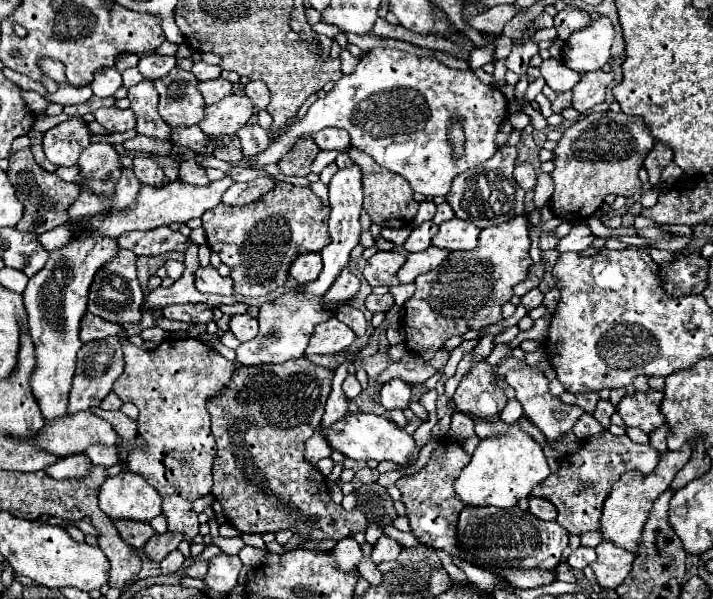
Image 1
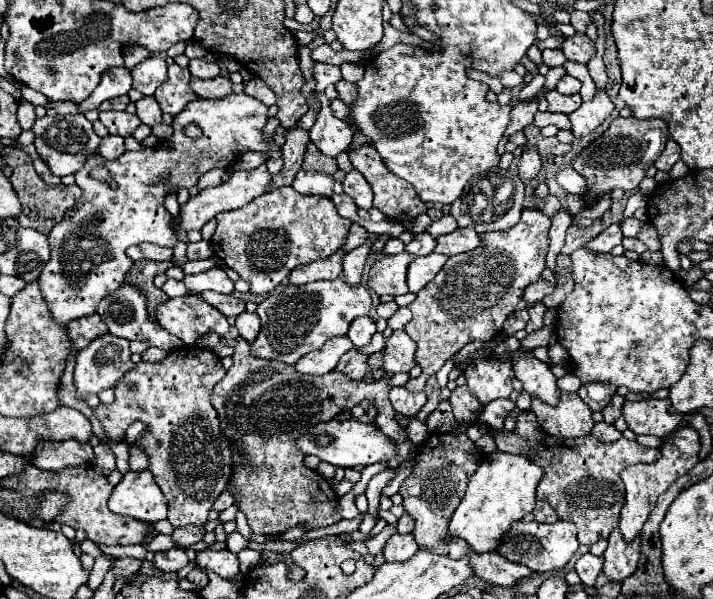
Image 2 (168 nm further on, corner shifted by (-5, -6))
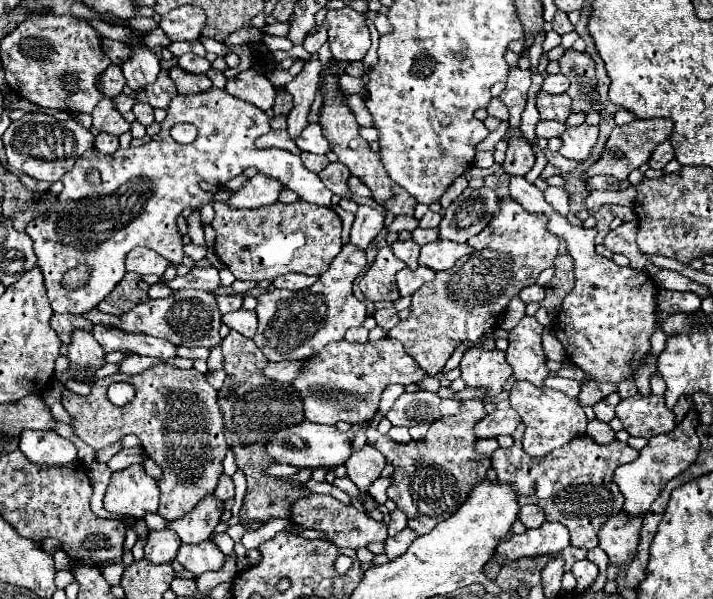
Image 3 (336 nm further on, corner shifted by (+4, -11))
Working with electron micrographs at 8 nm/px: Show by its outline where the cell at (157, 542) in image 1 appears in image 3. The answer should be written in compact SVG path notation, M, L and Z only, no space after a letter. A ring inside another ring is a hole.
M208 495L200 499L200 503L186 513L184 517L170 521L168 527L178 533L180 541L184 543L202 543L210 539L216 525L220 523L220 517L224 513L224 501L220 501L214 495Z

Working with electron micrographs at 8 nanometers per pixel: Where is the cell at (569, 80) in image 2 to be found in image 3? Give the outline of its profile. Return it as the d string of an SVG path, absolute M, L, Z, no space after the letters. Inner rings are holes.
M558 73L558 75L546 75L544 77L544 83L542 83L542 91L546 91L546 93L564 93L568 89L568 79L562 75L562 73Z

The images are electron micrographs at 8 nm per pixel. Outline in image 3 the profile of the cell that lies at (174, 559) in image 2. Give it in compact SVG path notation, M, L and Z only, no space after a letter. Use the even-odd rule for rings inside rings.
M162 529L162 531L150 531L148 543L144 547L148 561L152 563L168 563L176 557L180 539L174 531Z

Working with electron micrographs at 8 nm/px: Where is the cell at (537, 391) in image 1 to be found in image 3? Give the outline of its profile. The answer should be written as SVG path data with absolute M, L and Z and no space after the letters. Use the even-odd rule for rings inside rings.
M524 317L510 331L510 345L506 349L506 359L514 369L516 379L524 379L538 385L548 377L546 355L542 349L542 331L544 327L536 321L536 317Z

